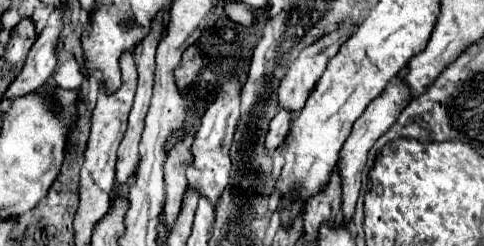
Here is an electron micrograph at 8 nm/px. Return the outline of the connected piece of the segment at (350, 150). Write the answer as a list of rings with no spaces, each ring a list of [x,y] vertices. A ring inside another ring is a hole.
[[[395,78],[383,92],[383,96],[379,96],[379,100],[371,102],[371,108],[367,108],[367,112],[353,124],[353,132],[349,134],[349,138],[345,140],[341,152],[339,152],[339,176],[341,176],[341,190],[343,190],[343,202],[341,202],[341,214],[343,214],[343,224],[349,224],[353,220],[355,214],[355,204],[357,204],[357,196],[359,196],[359,188],[361,188],[361,170],[367,162],[367,152],[371,150],[371,146],[375,144],[375,140],[385,134],[391,124],[395,122],[395,118],[399,116],[399,112],[409,104],[411,94],[407,94],[407,86],[401,84],[401,78]]]

